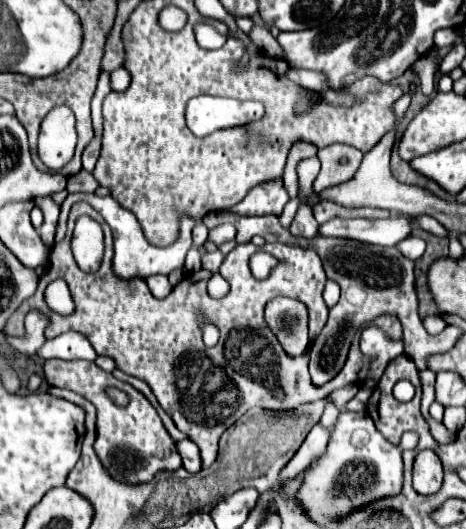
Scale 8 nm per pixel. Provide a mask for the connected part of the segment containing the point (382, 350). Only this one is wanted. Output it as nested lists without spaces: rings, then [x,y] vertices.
[[[372,325],[372,327],[366,327],[362,331],[360,349],[362,349],[362,353],[366,353],[366,355],[372,357],[372,367],[370,367],[370,373],[368,373],[368,379],[366,379],[364,385],[368,389],[374,389],[376,383],[380,381],[386,365],[394,357],[402,355],[404,345],[402,345],[402,341],[392,341],[382,329],[378,329],[378,327]]]

